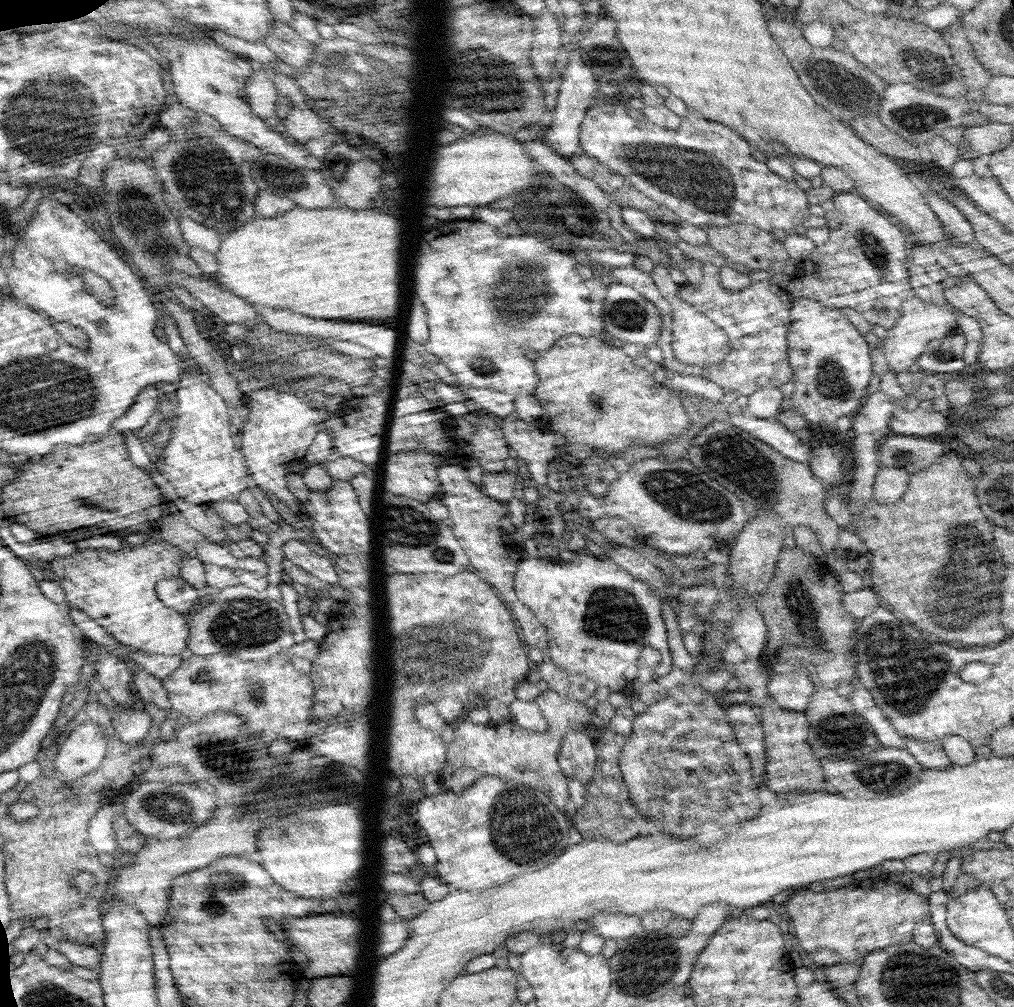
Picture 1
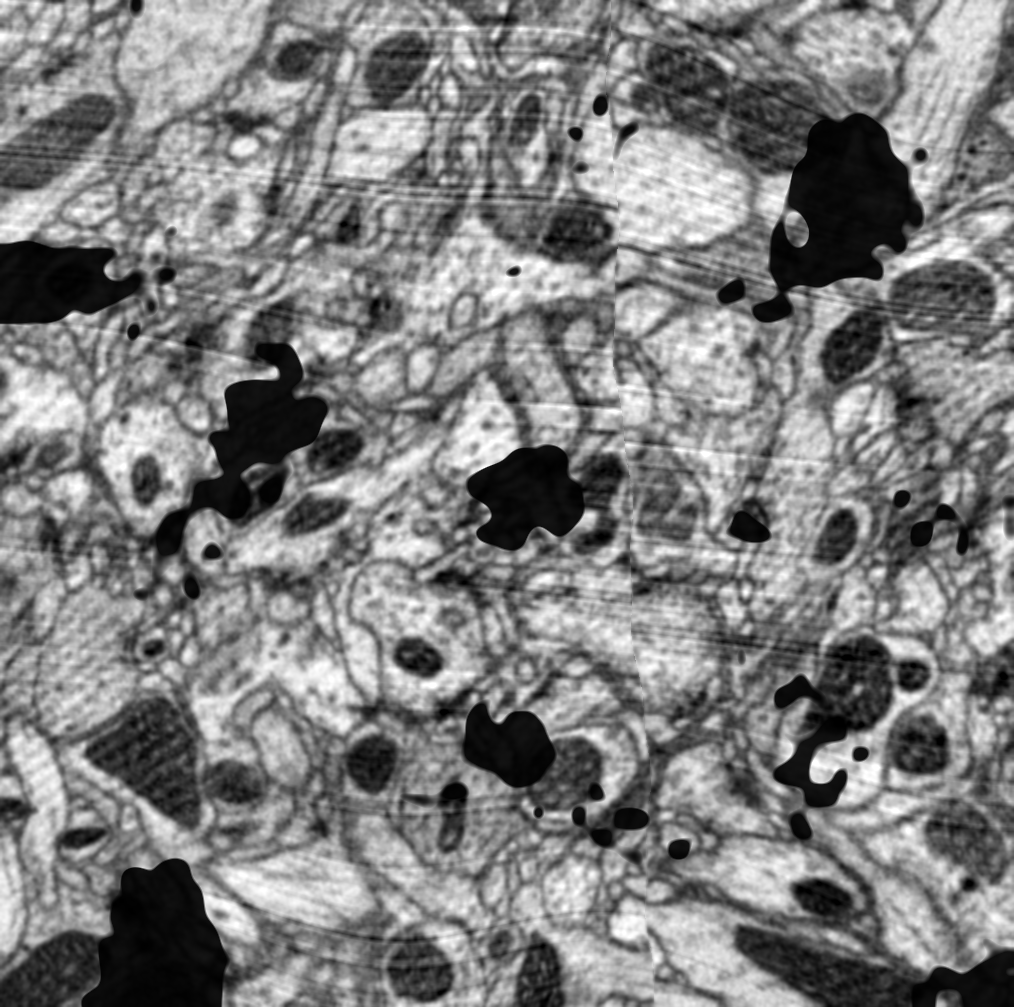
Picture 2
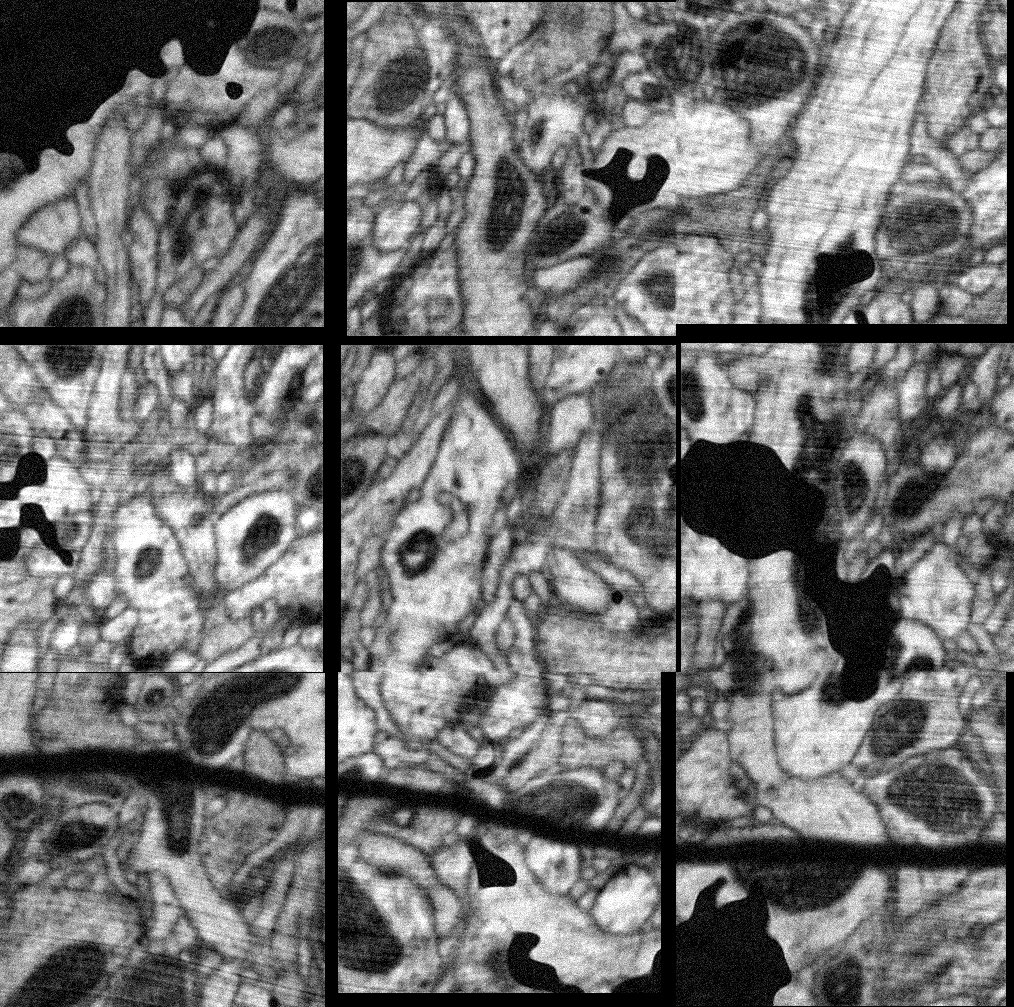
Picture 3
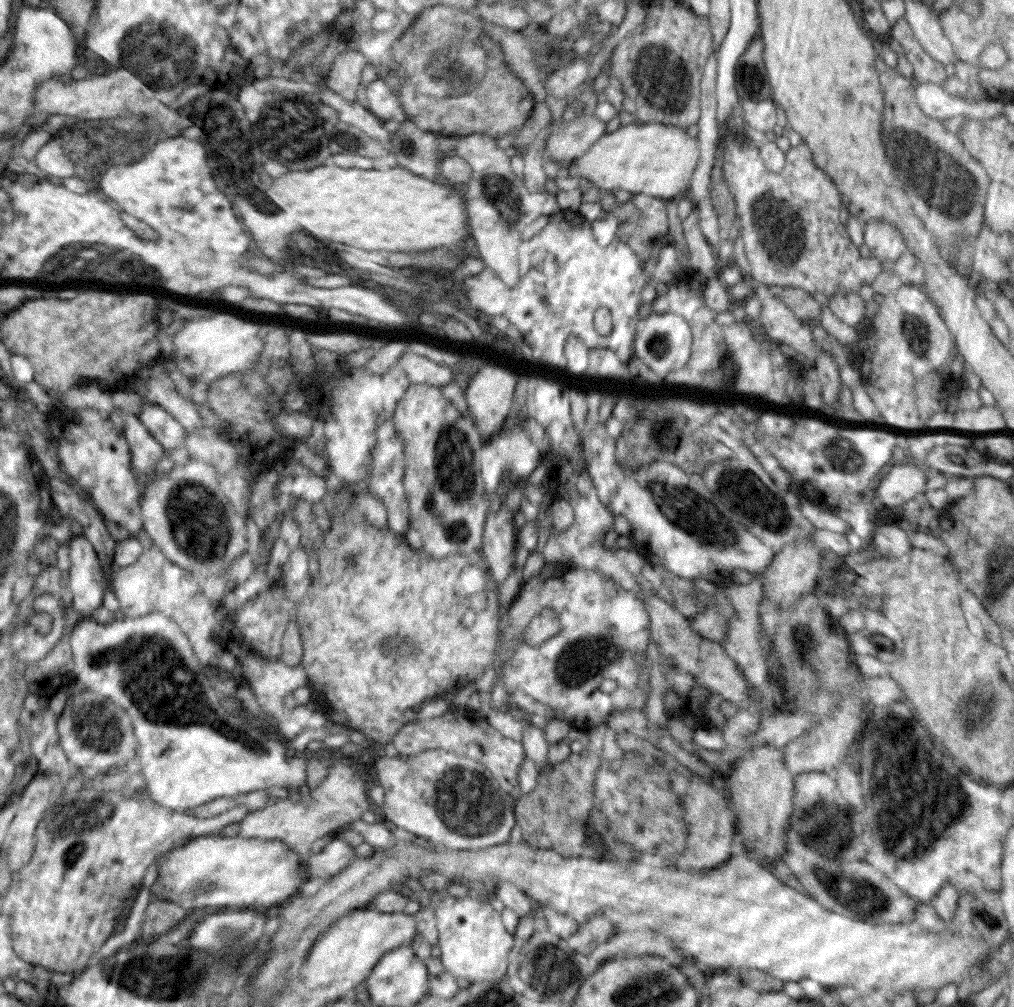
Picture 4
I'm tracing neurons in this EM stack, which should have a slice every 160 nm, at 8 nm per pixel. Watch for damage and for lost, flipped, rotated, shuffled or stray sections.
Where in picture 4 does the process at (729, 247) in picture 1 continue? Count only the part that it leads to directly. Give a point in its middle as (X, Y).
(805, 306)

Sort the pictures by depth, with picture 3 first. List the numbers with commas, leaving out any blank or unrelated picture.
3, 2, 4, 1

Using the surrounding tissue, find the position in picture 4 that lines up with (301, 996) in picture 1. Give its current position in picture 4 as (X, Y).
(124, 926)

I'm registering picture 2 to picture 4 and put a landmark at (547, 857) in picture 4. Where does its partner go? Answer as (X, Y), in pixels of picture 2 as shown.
(493, 838)

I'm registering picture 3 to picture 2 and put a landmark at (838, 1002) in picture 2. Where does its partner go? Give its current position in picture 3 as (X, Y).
(806, 895)

